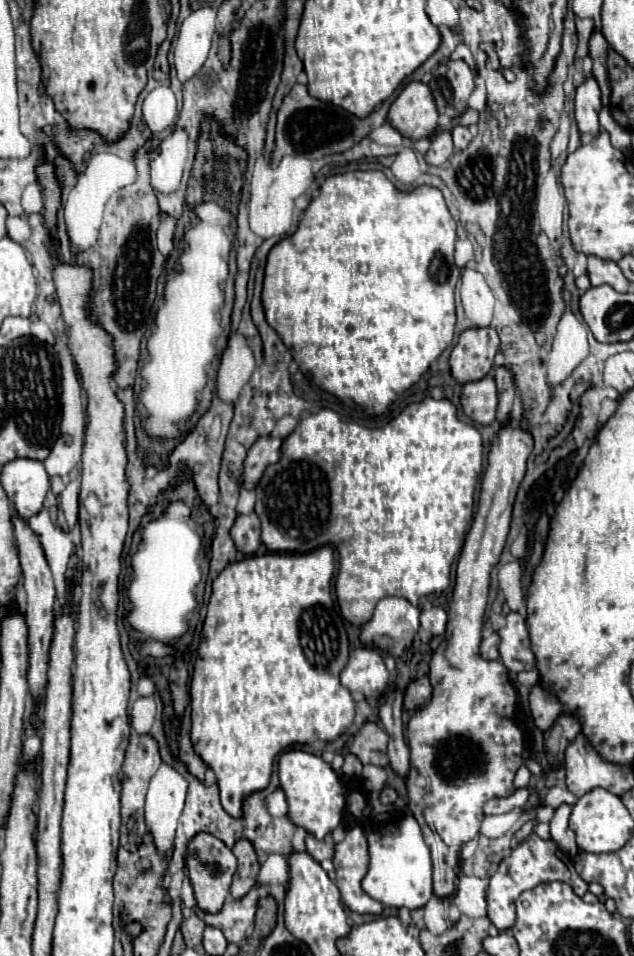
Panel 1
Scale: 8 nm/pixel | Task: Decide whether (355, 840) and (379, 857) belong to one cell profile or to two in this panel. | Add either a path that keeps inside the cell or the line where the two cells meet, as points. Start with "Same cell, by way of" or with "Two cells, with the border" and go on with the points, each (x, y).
Two cells, with the border (366, 827), (365, 836), (368, 840), (370, 860), (368, 873), (366, 873), (362, 881), (362, 889), (372, 899), (382, 903), (387, 910)

